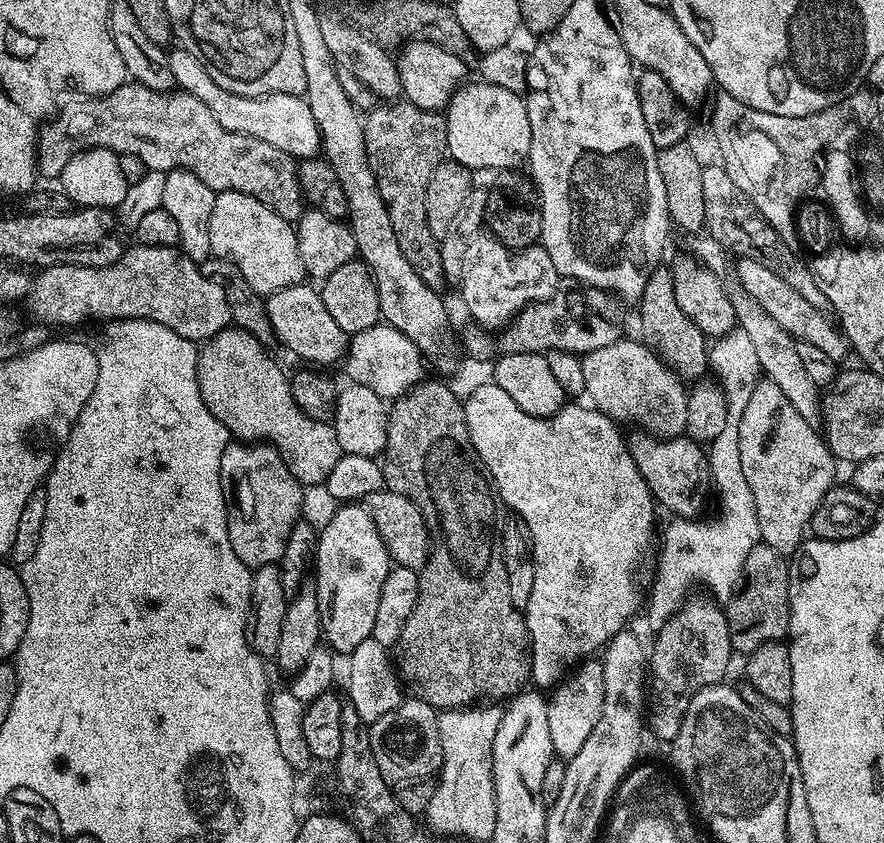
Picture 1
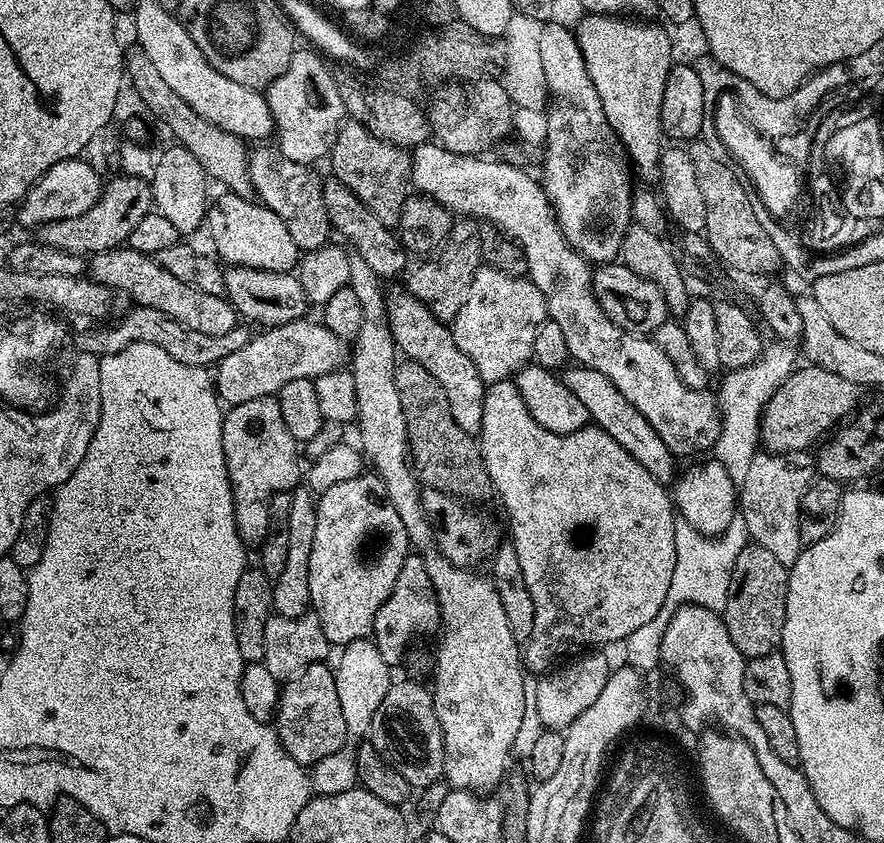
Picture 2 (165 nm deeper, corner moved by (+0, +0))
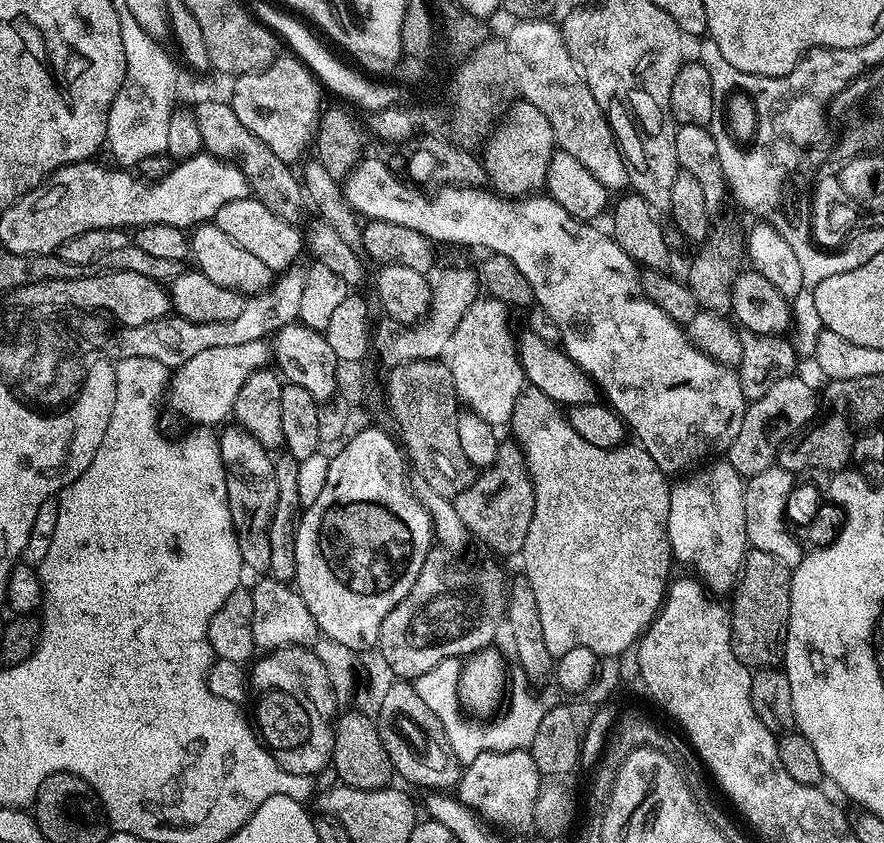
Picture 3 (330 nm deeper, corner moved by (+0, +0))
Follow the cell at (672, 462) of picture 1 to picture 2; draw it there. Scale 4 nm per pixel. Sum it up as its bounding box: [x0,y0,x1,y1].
[562,366,677,486]

